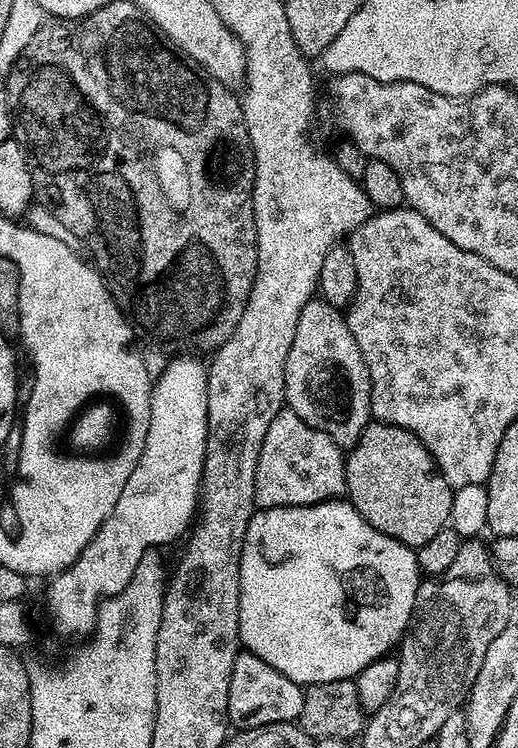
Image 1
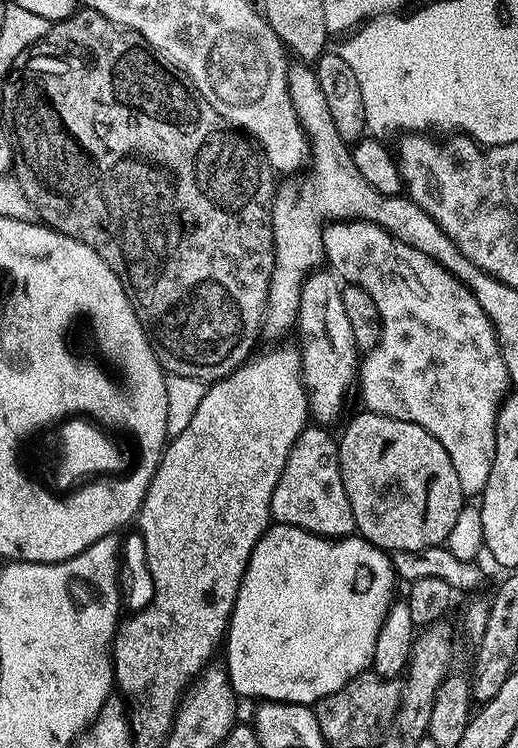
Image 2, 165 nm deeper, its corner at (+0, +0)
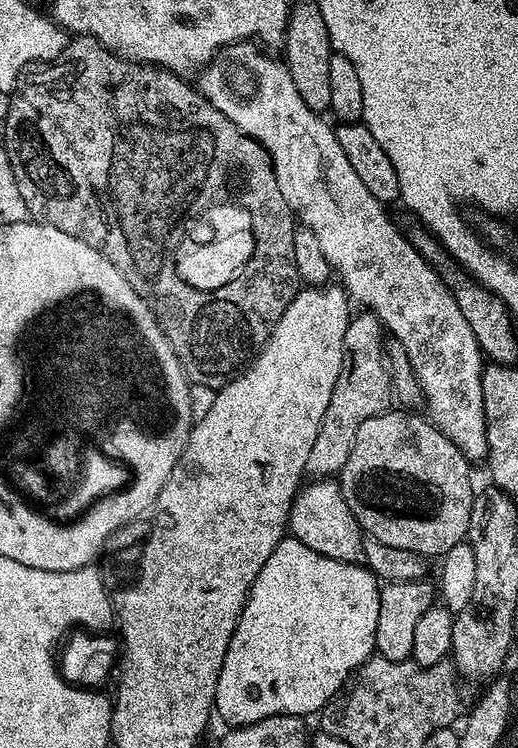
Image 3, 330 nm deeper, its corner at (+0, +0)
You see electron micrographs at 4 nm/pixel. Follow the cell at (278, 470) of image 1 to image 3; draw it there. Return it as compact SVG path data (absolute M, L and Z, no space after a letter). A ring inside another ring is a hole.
M316 478L308 483L305 483L292 499L292 509L288 515L288 532L291 539L302 542L302 546L310 546L310 550L318 550L318 554L326 558L334 558L347 564L357 563L364 554L365 533L354 518L350 506L346 506L346 498L342 498L339 483L332 478Z

